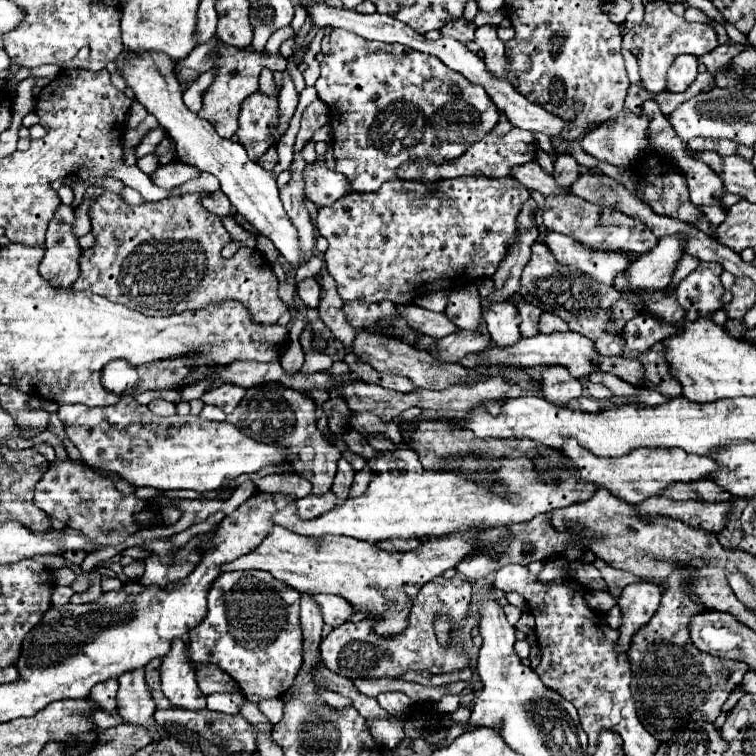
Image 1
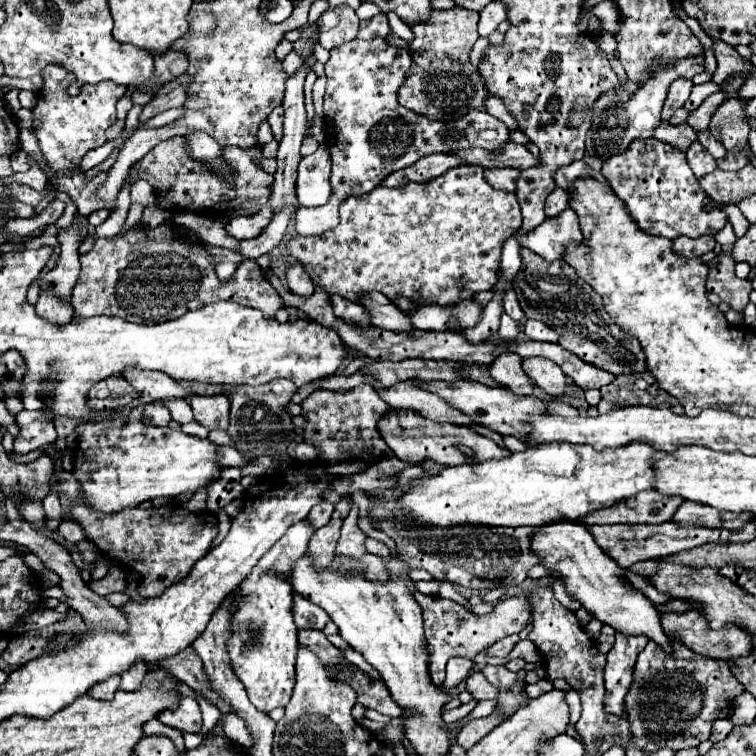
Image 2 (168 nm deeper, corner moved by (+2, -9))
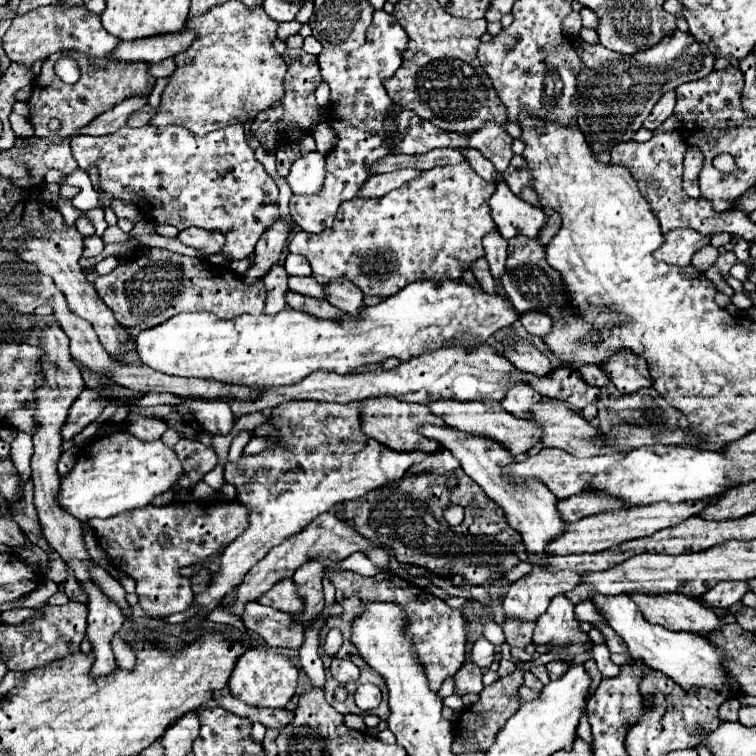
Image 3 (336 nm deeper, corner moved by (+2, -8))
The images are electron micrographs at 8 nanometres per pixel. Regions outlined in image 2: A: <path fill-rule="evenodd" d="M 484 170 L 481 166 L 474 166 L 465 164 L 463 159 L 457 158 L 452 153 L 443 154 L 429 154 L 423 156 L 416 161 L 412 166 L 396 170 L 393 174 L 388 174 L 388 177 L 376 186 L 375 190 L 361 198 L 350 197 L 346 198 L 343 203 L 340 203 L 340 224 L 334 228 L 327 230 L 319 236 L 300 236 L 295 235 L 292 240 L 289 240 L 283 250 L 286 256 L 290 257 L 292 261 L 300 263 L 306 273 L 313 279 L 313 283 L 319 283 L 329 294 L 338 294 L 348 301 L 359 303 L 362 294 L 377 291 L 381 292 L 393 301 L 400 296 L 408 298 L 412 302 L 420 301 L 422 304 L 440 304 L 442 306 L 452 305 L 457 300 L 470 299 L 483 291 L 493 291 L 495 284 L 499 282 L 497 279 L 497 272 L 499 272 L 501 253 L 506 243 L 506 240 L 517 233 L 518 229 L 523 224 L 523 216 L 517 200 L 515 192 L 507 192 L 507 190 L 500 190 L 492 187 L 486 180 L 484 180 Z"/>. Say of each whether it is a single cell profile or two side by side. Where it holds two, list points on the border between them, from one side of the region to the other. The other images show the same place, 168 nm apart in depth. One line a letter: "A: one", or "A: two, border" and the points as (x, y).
A: two, border (464, 163), (456, 165), (425, 182), (411, 181), (397, 187), (380, 185)

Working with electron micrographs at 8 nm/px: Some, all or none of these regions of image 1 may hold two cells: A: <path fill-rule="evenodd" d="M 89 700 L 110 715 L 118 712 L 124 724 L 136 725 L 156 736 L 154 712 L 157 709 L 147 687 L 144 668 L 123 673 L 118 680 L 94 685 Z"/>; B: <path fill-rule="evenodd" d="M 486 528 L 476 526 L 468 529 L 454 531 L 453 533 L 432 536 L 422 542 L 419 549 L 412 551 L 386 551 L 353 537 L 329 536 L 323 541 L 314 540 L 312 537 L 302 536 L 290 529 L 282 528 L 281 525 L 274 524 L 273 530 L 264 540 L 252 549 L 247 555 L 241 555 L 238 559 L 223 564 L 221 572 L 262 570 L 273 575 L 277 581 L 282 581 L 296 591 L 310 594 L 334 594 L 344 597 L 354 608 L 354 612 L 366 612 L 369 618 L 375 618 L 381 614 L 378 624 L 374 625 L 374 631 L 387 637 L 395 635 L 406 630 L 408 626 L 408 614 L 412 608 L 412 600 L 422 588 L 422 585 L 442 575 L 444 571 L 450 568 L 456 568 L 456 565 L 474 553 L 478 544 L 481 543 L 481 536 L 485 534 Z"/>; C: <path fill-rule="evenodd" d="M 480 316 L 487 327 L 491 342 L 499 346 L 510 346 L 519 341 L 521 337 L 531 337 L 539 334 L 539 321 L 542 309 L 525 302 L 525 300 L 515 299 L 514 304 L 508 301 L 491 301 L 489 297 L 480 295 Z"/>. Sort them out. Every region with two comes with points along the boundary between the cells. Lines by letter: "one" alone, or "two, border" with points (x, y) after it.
A: two, border (117, 680), (118, 689), (115, 697), (117, 711)
B: one
C: two, border (515, 303), (515, 307), (520, 315), (518, 329), (521, 336)

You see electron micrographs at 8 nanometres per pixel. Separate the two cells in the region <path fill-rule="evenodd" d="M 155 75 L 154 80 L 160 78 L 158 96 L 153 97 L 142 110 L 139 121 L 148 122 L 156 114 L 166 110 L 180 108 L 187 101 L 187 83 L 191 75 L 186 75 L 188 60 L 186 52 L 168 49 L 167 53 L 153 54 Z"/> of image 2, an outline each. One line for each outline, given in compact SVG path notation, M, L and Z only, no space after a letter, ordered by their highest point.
M168 49L167 53L153 54L155 75L154 80L160 78L160 87L173 82L181 74L185 74L188 69L188 60L186 52L174 51Z
M181 74L173 82L168 82L164 87L159 88L158 96L153 97L149 104L146 104L142 110L139 121L148 122L154 118L156 114L160 114L166 110L180 108L187 101L187 83L191 79L191 75Z

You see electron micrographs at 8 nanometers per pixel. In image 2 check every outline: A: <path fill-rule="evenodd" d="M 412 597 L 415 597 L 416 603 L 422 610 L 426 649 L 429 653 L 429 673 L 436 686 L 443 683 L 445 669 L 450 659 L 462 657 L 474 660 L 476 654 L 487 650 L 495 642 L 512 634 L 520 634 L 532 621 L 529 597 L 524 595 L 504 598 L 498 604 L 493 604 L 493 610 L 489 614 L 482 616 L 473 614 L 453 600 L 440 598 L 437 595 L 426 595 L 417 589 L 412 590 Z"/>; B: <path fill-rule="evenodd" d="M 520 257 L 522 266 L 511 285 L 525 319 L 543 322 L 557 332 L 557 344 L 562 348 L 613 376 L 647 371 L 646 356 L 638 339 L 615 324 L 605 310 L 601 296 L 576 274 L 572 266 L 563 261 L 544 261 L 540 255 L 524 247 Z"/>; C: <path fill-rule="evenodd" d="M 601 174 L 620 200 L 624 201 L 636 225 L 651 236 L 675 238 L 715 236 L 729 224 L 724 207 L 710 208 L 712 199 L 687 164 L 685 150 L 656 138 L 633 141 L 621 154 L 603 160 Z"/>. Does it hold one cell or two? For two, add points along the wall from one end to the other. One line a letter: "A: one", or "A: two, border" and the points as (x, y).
A: one
B: one
C: one

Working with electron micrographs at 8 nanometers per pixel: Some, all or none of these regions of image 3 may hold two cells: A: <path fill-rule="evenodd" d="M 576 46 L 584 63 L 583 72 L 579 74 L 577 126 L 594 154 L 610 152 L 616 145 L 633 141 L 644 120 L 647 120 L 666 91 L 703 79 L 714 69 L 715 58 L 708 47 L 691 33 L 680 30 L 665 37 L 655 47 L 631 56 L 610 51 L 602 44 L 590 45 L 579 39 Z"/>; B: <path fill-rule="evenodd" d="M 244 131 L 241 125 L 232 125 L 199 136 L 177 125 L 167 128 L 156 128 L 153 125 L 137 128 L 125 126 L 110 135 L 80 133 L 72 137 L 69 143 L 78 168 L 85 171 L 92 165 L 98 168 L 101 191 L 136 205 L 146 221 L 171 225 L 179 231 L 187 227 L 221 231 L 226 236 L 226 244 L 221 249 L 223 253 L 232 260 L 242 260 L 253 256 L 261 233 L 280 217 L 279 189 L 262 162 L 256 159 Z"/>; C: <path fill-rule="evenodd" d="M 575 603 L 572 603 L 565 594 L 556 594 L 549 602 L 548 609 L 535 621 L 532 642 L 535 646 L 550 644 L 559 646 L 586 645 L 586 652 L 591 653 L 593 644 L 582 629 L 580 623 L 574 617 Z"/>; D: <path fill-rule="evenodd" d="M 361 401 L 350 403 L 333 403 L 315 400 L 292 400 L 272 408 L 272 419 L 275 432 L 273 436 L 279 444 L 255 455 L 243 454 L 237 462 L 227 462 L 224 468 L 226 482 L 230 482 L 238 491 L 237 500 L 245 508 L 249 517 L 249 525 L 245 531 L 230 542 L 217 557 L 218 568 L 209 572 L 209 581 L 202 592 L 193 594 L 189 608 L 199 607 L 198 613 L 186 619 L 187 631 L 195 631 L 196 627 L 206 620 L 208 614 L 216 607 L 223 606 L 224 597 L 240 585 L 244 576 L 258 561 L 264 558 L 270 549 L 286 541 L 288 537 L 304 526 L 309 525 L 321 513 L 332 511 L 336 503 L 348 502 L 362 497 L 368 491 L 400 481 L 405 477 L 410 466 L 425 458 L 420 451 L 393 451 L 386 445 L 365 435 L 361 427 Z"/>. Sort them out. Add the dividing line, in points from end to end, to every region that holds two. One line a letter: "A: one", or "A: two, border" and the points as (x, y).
A: one
B: one
C: one
D: one

